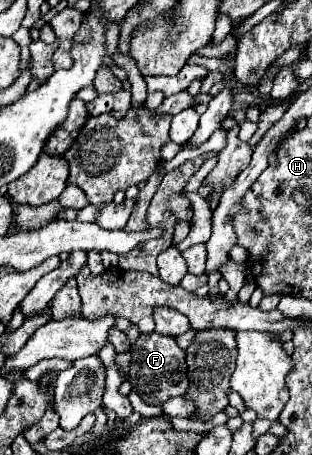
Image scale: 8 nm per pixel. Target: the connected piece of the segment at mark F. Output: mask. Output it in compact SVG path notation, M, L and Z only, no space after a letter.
M152 333L150 337L138 337L132 345L132 365L128 373L128 381L132 389L142 397L144 403L164 405L168 399L184 395L190 381L188 381L188 367L186 367L186 353L178 347L174 337Z

